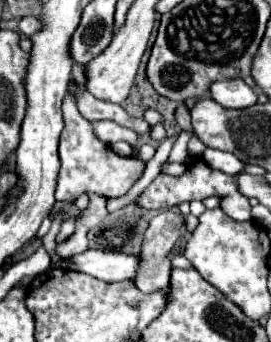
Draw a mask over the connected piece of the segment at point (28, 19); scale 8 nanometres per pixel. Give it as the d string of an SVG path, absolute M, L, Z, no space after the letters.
M25 16L25 18L21 18L21 22L19 22L19 30L21 30L25 36L35 34L37 28L39 28L39 20L37 20L35 16Z

